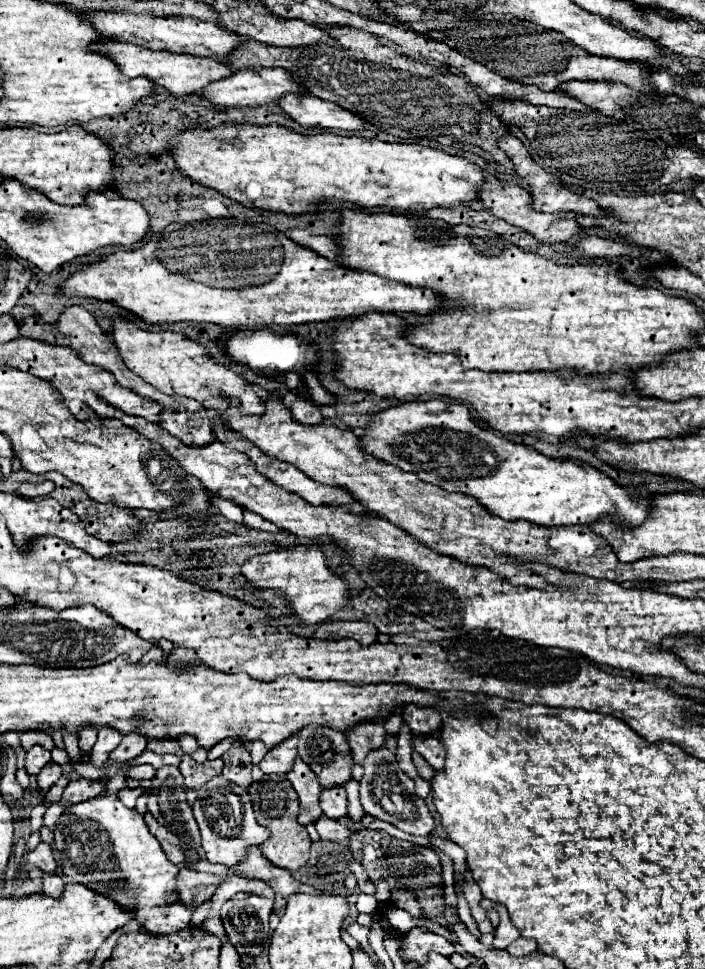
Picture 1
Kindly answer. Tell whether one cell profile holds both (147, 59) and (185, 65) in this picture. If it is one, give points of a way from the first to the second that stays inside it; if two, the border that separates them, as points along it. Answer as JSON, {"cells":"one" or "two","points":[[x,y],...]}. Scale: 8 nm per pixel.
{"cells":"one","points":[[165,68]]}

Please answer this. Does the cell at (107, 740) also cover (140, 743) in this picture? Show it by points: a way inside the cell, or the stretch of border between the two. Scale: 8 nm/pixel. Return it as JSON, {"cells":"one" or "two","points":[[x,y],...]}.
{"cells":"two","points":[[109,761],[109,755],[120,745],[123,735]]}

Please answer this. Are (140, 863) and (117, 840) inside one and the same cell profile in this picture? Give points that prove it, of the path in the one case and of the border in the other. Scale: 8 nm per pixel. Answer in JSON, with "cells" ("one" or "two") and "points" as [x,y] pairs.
{"cells":"one","points":[[132,849]]}

